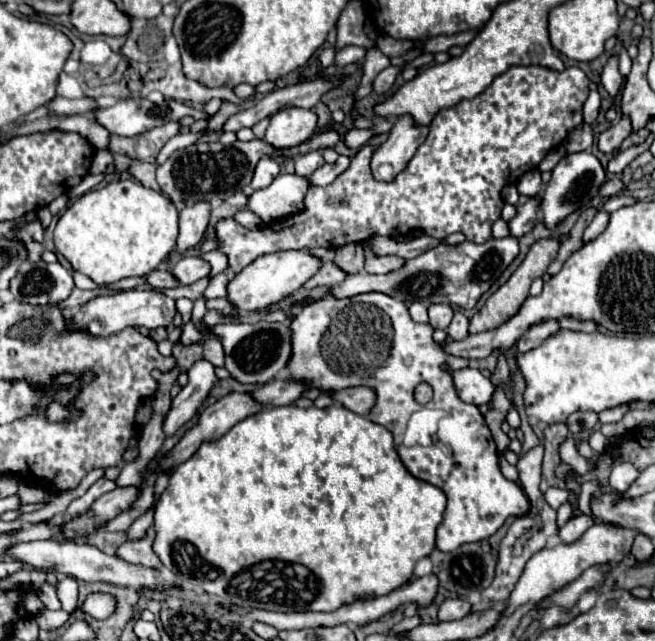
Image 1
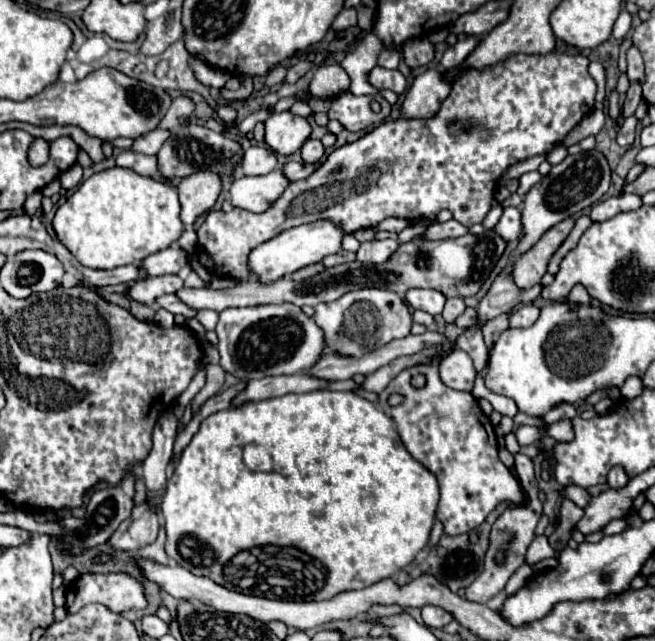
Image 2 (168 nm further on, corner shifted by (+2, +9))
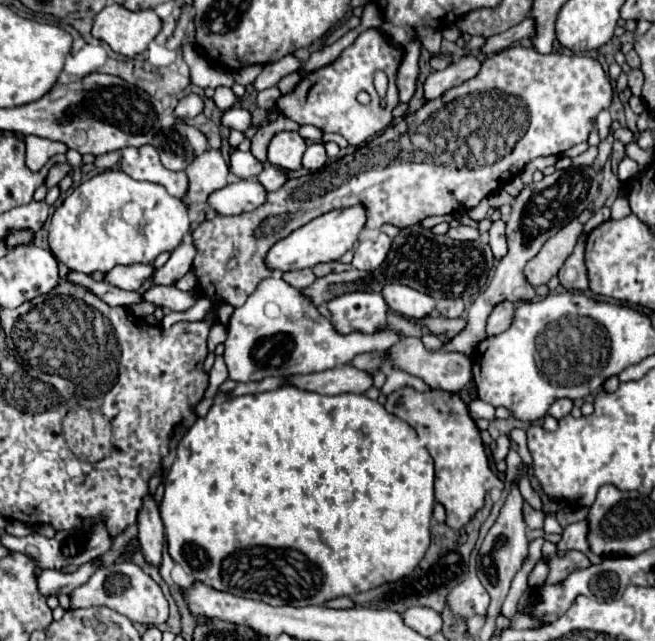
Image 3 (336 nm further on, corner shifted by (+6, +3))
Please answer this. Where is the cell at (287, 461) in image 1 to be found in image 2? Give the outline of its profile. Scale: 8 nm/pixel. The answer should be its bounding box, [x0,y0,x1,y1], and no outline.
[161,390,439,602]

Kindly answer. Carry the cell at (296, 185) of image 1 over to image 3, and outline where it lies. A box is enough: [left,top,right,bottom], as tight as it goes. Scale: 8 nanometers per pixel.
[207,180,267,216]

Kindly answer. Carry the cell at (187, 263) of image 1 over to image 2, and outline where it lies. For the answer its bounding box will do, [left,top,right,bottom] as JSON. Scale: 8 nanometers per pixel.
[139,246,187,276]

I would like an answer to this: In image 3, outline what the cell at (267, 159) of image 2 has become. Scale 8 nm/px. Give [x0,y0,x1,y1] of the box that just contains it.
[229,150,263,180]

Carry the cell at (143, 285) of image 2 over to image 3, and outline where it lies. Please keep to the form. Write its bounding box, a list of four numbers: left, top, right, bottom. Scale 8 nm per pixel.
[151,234,195,286]

